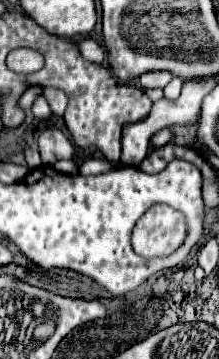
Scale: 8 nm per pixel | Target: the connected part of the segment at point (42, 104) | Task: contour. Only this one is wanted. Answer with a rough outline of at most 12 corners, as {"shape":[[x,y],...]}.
{"shape":[[40,95],[32,105],[32,113],[38,119],[50,117],[50,107]]}

